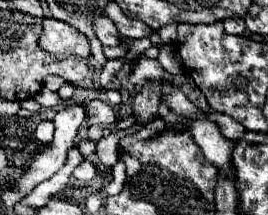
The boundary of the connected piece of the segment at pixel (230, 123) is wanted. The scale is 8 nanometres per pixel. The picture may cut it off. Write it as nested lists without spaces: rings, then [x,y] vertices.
[[[209,112],[207,114],[213,122],[217,122],[219,126],[221,126],[221,132],[223,132],[223,136],[227,136],[227,138],[231,138],[231,140],[239,140],[239,138],[243,138],[243,134],[247,132],[237,120],[233,120],[231,116],[227,116],[227,114],[219,114],[219,112]]]

